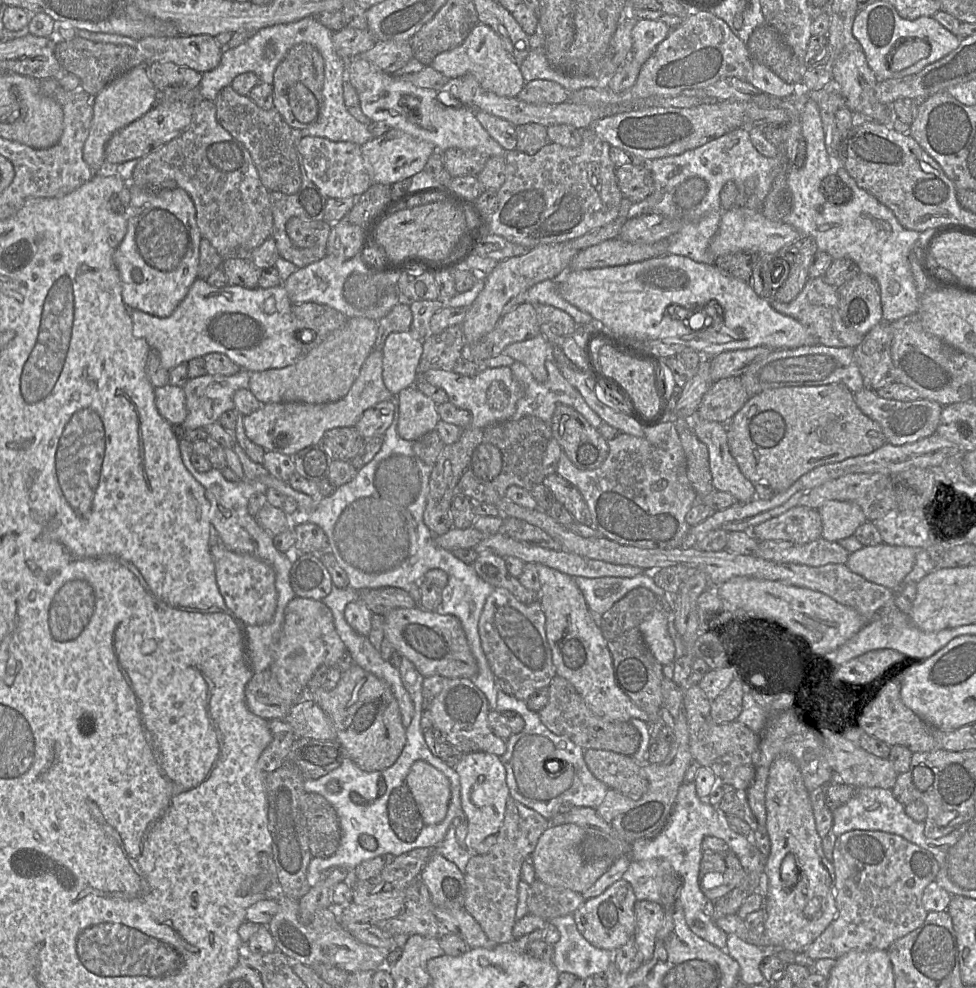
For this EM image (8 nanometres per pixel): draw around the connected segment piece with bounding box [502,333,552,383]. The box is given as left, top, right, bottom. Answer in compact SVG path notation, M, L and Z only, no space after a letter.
M541 333L508 345L502 353L525 365L536 381L543 383L547 380L545 362L552 359L552 346Z

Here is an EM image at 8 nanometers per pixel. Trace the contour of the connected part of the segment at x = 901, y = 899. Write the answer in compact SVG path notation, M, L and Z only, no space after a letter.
M851 830L837 837L832 865L835 873L837 915L823 933L803 951L812 960L822 958L837 960L852 950L887 950L893 942L924 923L929 912L923 906L923 894L926 887L935 882L940 870L938 861L930 851L896 834Z

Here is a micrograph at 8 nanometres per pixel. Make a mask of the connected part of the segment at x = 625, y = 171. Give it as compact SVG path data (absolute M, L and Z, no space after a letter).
M626 164L616 168L615 174L622 196L633 203L643 201L653 192L653 177L644 165Z

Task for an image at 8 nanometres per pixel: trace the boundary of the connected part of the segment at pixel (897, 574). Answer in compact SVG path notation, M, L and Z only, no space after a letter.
M886 543L863 546L850 553L846 565L870 582L900 590L915 565L917 550L920 549Z

